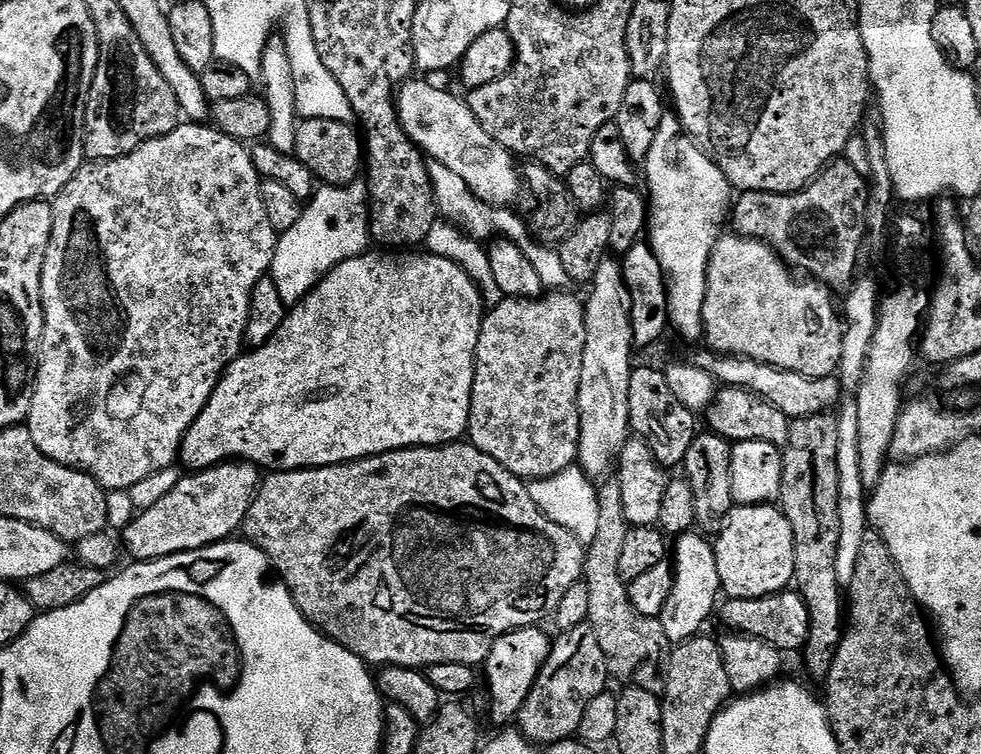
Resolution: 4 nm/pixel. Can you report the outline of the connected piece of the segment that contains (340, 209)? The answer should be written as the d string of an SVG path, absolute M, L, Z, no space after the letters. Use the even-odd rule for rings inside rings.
M357 182L349 184L347 188L334 188L331 186L320 186L315 189L314 195L305 203L304 213L302 218L298 218L298 223L295 226L290 226L290 230L279 233L276 241L276 249L274 250L274 258L272 259L272 267L270 269L270 278L278 286L278 292L282 294L282 302L285 306L297 304L299 300L305 300L309 292L320 283L320 279L324 277L327 272L334 270L334 266L338 266L342 262L346 262L350 258L358 258L369 251L370 248L370 201L365 185Z

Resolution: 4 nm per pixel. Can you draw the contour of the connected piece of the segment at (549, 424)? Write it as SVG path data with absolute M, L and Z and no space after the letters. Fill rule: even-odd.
M549 291L534 300L527 300L521 296L510 296L501 299L500 303L493 304L484 313L484 320L480 323L478 346L476 347L476 369L474 370L474 386L470 398L470 418L468 419L467 439L482 454L490 454L494 462L498 462L510 474L525 482L545 480L562 470L573 467L577 463L579 454L579 383L581 381L582 354L585 353L586 318L584 304L572 297L571 291Z

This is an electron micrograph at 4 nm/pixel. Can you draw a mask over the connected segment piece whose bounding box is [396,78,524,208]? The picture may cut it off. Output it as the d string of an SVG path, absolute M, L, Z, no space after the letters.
M419 78L405 81L397 91L396 108L407 136L435 163L443 164L492 207L513 207L524 190L512 153L498 145L474 117L467 101Z

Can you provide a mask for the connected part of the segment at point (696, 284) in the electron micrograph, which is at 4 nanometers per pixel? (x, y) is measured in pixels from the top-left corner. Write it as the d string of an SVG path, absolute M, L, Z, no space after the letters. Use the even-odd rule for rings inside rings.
M665 114L662 118L658 134L654 134L654 146L650 146L650 154L647 160L643 161L642 176L646 184L648 180L646 199L650 205L646 240L652 245L666 278L668 323L671 331L676 331L682 339L699 341L704 334L702 302L706 302L706 274L710 254L722 235L720 227L729 219L734 203L734 189L711 156L685 132L680 117L675 114Z

